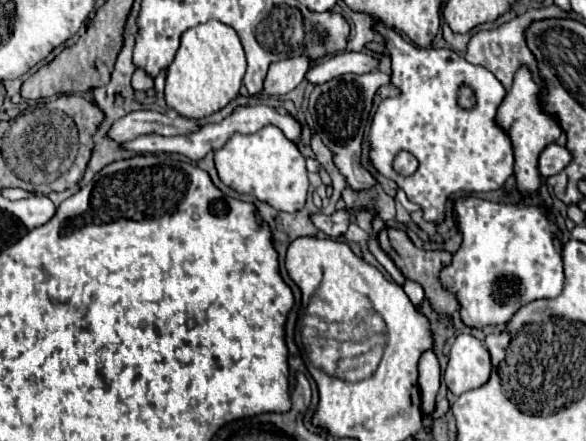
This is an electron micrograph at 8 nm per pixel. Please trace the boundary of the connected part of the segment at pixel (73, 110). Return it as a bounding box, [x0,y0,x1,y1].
[52,95,104,171]

